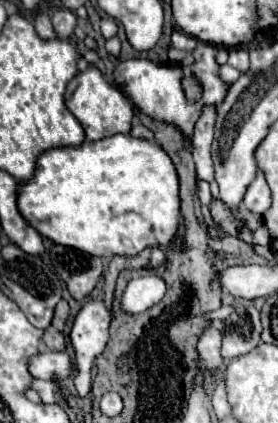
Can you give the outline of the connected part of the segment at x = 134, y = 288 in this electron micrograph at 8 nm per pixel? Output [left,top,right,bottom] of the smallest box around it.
[120,274,166,314]

